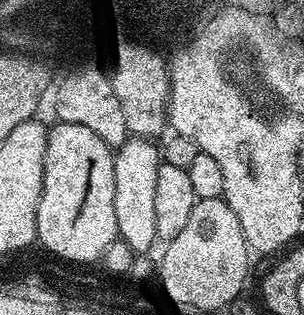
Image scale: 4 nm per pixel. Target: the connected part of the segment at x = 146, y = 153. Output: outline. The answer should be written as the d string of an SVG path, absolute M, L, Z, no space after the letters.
M129 137L115 152L114 158L114 217L119 238L125 239L137 253L148 251L157 242L154 223L154 188L162 151L150 139Z

